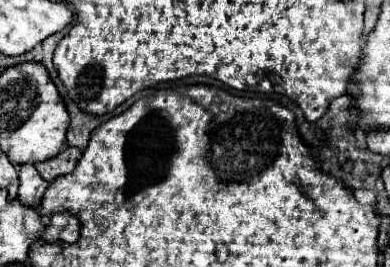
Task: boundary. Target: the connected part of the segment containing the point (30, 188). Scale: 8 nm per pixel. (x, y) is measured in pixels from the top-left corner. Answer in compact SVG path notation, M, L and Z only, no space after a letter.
M28 163L28 165L20 167L20 187L18 187L20 203L28 203L30 207L38 207L46 187L48 187L48 183L38 175L34 165Z

